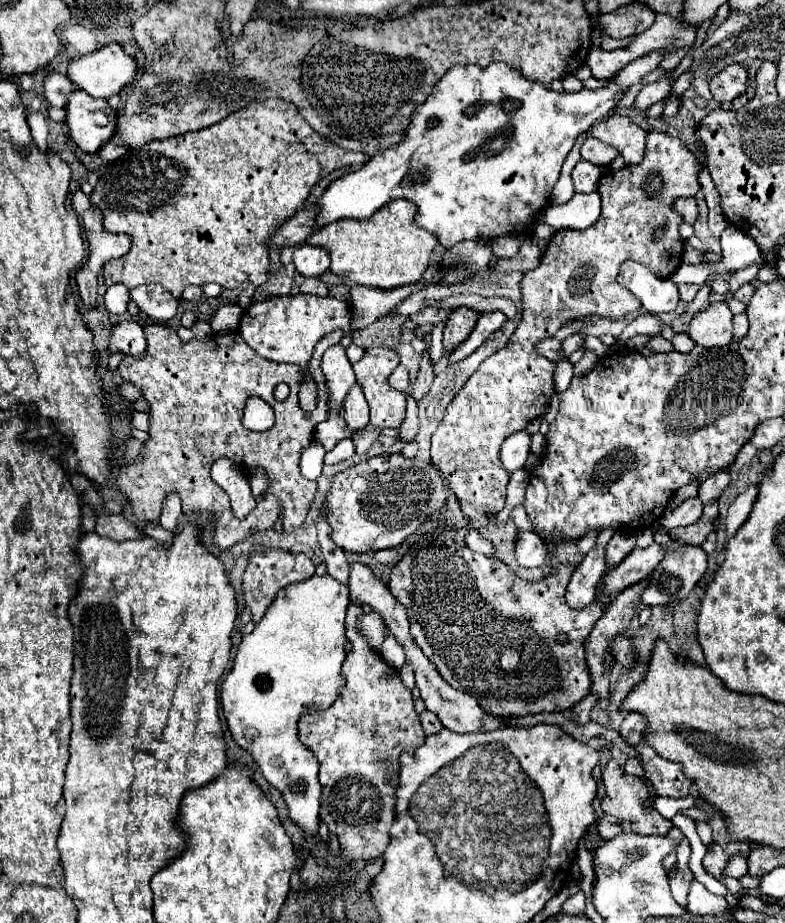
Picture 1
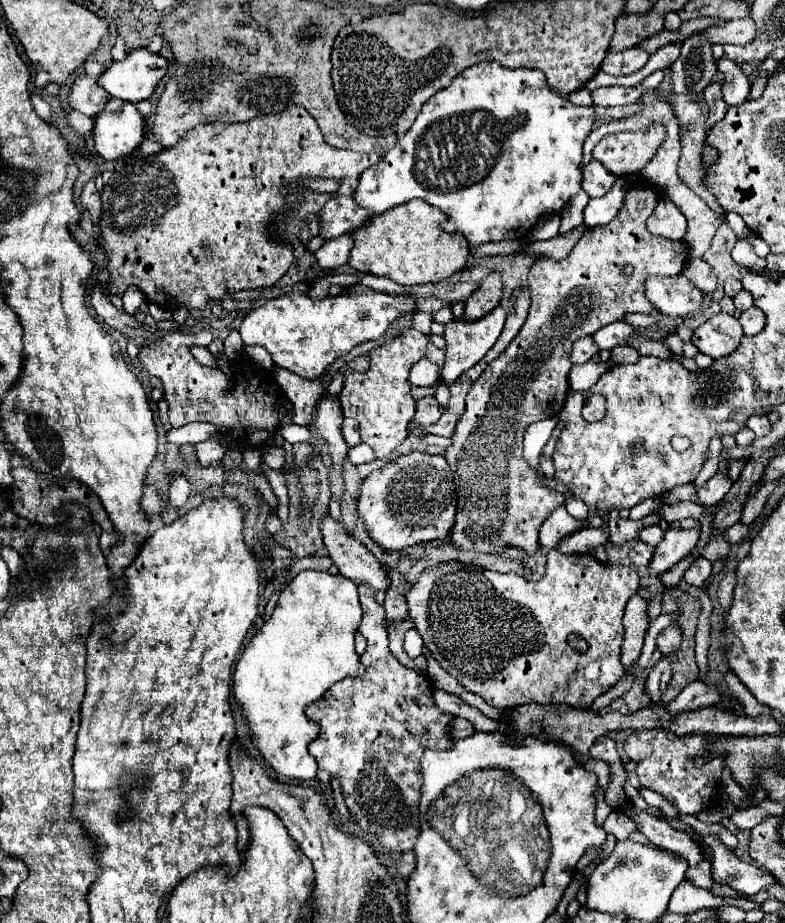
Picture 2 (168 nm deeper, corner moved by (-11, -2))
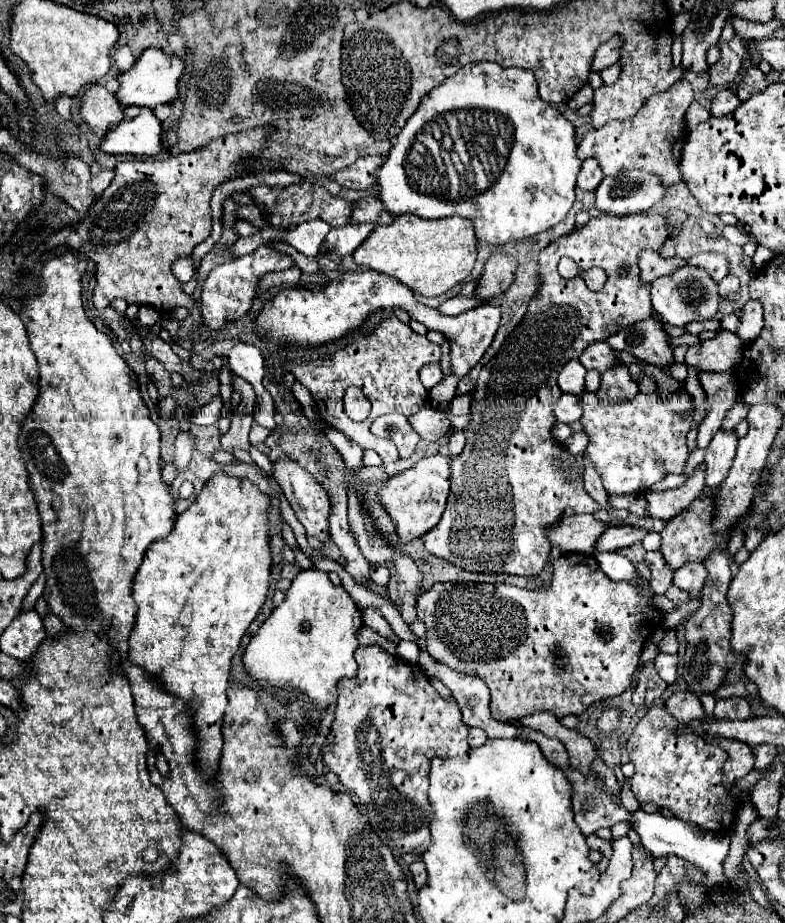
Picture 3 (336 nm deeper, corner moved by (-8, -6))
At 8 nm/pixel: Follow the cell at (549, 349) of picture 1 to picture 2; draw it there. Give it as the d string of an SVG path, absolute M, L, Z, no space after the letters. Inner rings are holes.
M583 337L583 339L577 339L573 343L573 351L571 351L571 363L579 365L579 363L587 363L593 355L599 353L599 347L595 345L593 337Z

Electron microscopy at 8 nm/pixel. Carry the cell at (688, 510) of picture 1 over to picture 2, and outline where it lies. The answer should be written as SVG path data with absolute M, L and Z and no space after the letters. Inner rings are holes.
M717 471L707 483L701 485L701 489L699 489L699 501L703 505L717 505L727 495L731 485L733 485L733 481L729 479L729 475L723 473L723 471Z

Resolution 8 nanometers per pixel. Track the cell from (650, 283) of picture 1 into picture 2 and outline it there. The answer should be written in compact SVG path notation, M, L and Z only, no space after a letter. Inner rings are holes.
M683 275L649 277L645 281L645 295L667 317L687 317L699 311L705 299L705 293Z

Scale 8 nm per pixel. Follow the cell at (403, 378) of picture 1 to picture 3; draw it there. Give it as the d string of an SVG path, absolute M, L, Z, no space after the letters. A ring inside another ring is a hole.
M430 363L430 365L424 365L420 369L420 381L426 389L432 389L438 381L442 381L442 377L444 375L442 375L442 369L438 363Z

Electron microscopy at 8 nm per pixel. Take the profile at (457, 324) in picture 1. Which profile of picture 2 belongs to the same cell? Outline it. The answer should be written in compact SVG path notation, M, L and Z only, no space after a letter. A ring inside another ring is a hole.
M491 273L481 281L481 285L471 293L465 301L465 319L475 321L481 319L485 313L499 305L499 297L503 293L503 281L499 273Z

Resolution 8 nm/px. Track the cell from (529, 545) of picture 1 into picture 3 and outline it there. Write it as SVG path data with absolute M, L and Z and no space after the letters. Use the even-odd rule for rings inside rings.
M628 525L610 527L598 537L598 541L594 545L594 555L634 545L634 543L642 541L644 535L646 535L646 529L636 529L636 527L628 527Z

